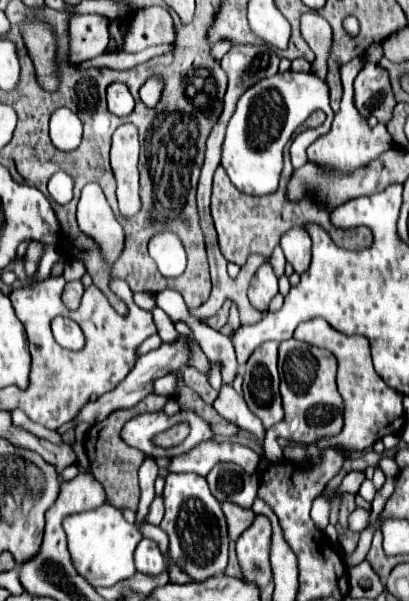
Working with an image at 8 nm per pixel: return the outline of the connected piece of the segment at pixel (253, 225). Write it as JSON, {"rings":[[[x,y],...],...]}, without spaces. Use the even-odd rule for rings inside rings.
{"rings":[[[220,166],[214,174],[214,190],[212,190],[212,218],[220,240],[220,250],[228,262],[234,262],[242,266],[250,254],[262,254],[264,258],[270,258],[274,246],[278,246],[282,234],[290,230],[292,226],[304,228],[308,222],[320,224],[330,232],[330,238],[346,250],[362,250],[372,244],[372,232],[368,228],[352,228],[352,230],[340,230],[330,224],[330,214],[324,208],[318,208],[312,200],[300,200],[300,202],[288,202],[286,200],[286,182],[278,184],[278,190],[264,196],[250,196],[244,192],[238,192],[230,178],[226,176],[224,168]]]}

